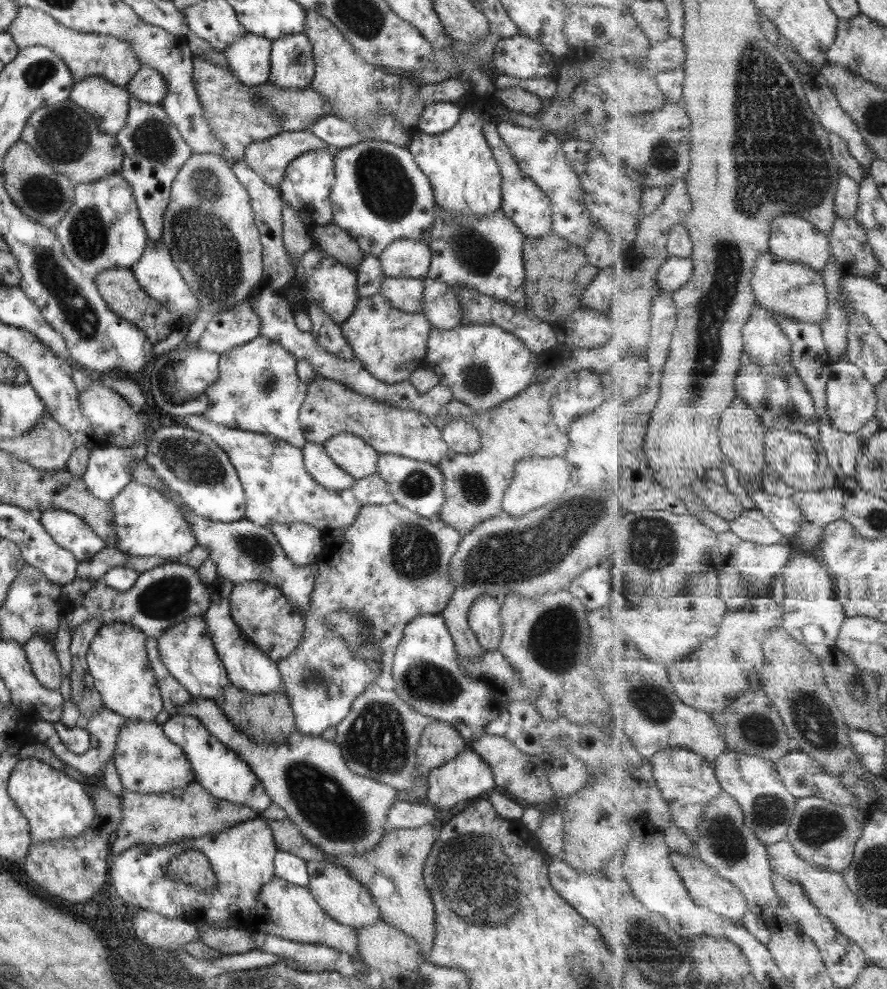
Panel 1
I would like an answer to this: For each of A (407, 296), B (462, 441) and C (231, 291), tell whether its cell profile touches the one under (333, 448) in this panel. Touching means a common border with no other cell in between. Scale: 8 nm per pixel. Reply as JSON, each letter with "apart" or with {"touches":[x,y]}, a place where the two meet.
{"A":"apart","B":"apart","C":"apart"}

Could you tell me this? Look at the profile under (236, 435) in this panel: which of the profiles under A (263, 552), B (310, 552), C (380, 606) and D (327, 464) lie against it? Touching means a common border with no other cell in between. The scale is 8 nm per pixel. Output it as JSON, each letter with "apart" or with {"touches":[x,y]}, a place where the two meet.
{"A":{"touches":[254,523]},"B":{"touches":[295,522]},"C":{"touches":[350,524]},"D":{"touches":[314,480]}}

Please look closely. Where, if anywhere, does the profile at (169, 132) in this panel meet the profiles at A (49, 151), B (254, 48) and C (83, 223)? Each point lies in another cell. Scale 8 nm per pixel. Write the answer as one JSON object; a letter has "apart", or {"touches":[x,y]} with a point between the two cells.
{"A":{"touches":[121,152]},"B":"apart","C":{"touches":[127,185]}}

